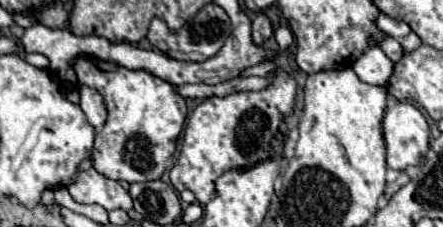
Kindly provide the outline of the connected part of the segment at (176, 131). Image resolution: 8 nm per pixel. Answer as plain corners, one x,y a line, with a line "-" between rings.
78,56
74,70
78,82
96,88
108,108
108,120
94,142
92,166
100,174
128,184
160,180
186,122
186,100
174,92
170,82
144,70
128,70
90,56

